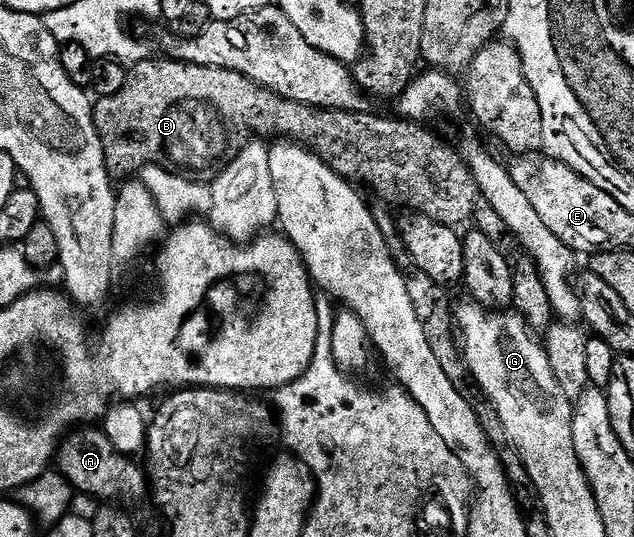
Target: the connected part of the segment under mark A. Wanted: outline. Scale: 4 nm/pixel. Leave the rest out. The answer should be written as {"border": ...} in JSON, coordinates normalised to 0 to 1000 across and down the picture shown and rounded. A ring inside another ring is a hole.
{"border":[[[137,797],[132,808],[118,804],[110,810],[95,829],[93,844],[90,847],[90,875],[91,881],[98,883],[107,898],[112,899],[114,907],[126,920],[137,920],[155,931],[161,931],[164,937],[175,939],[183,927],[183,937],[200,939],[194,935],[219,935],[226,926],[233,926],[235,920],[235,890],[229,881],[227,870],[219,868],[213,862],[211,851],[192,845],[183,831],[172,819],[172,812],[159,797]]]}

